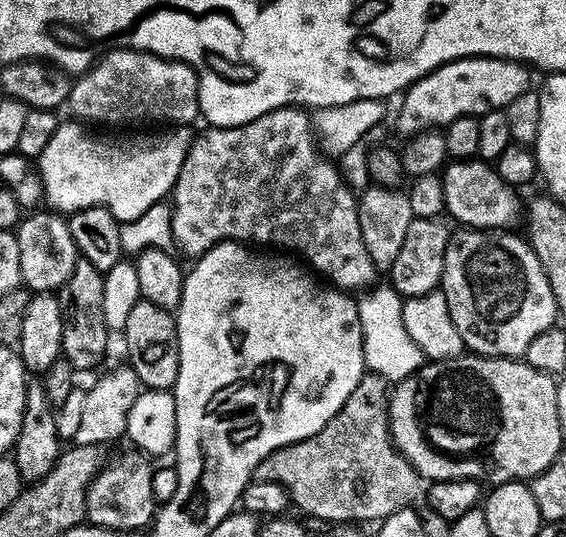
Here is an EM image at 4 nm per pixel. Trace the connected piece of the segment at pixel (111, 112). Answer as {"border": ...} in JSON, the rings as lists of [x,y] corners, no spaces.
{"border":[[[119,48],[105,53],[96,64],[92,64],[87,71],[80,73],[73,80],[73,89],[69,95],[68,107],[73,108],[74,117],[93,124],[161,124],[157,126],[189,126],[193,119],[199,116],[199,86],[197,85],[197,72],[190,64],[184,64],[181,60],[165,60],[162,56],[154,56],[152,52],[134,52],[131,48]]]}

